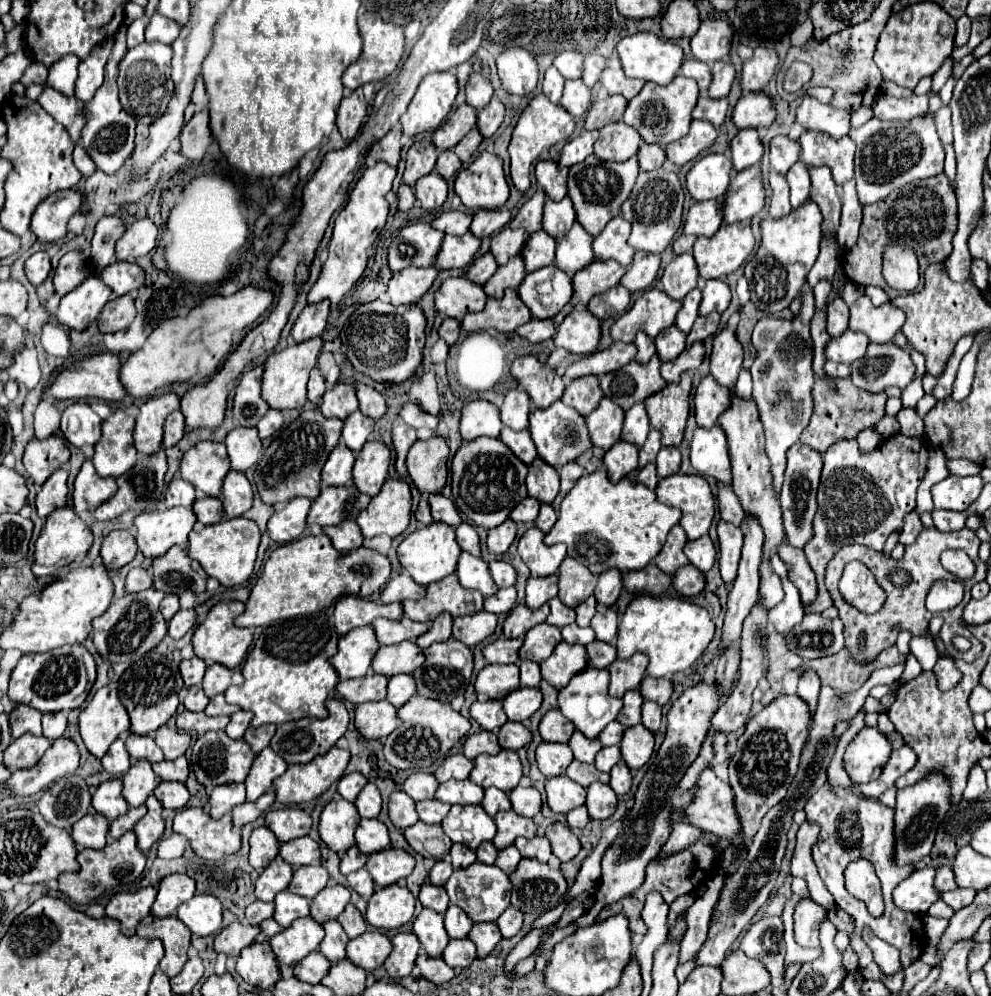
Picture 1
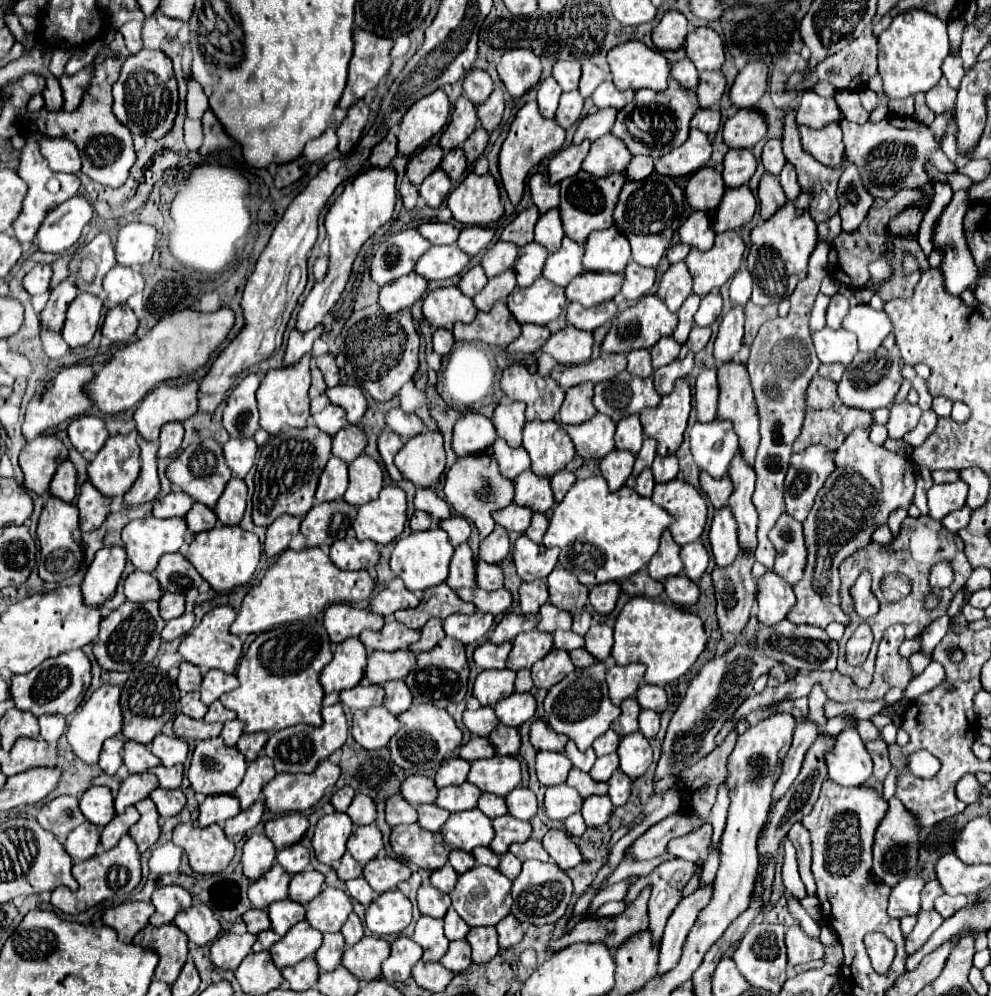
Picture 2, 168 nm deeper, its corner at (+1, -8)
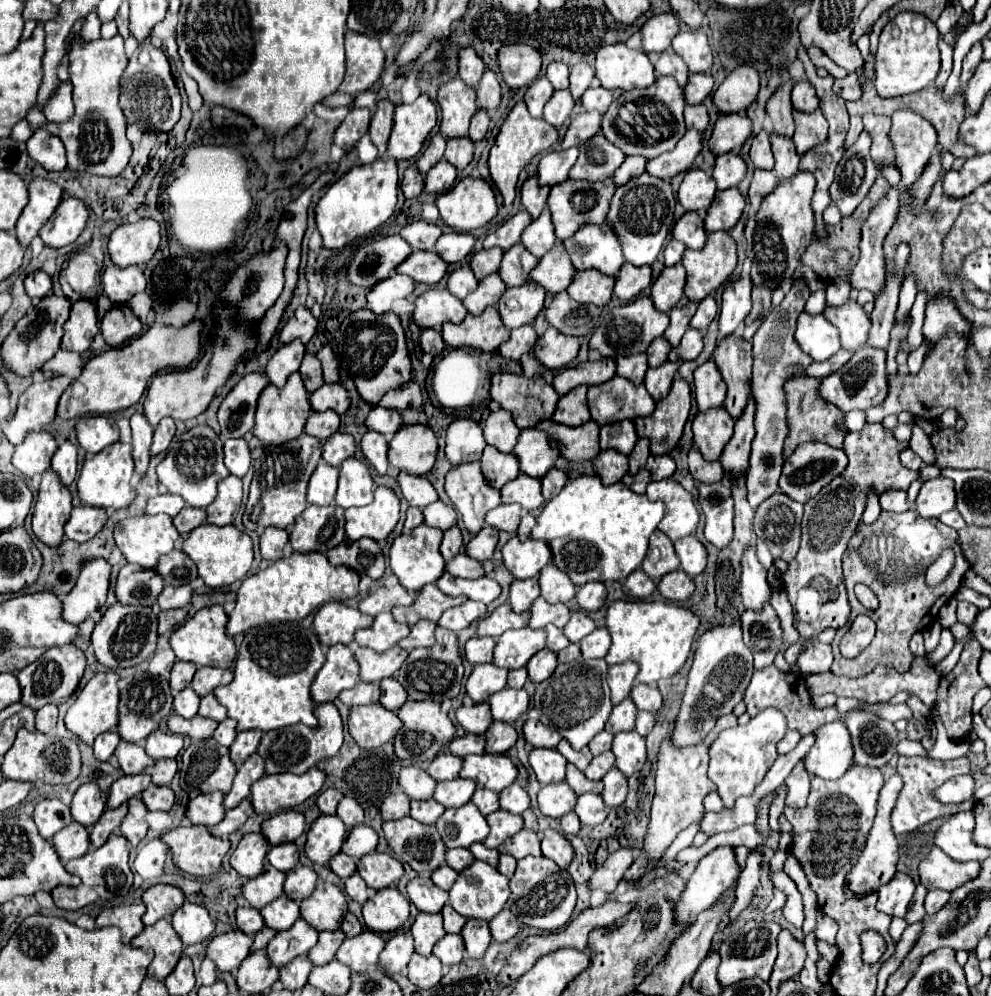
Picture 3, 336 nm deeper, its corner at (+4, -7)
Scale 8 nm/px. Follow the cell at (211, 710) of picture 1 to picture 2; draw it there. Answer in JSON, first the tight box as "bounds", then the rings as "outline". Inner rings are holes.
{"bounds":[203,700,235,724],"outline":[[[215,700],[215,702],[209,706],[209,710],[207,710],[205,718],[203,718],[203,722],[221,722],[221,724],[225,724],[225,722],[229,722],[229,720],[235,720],[235,712],[227,710],[219,700]]]}

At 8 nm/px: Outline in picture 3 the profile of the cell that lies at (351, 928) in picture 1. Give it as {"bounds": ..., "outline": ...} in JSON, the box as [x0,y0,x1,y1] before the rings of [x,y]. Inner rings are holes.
{"bounds":[340,913,362,937],"outline":[[[346,913],[346,917],[344,917],[340,929],[344,931],[346,937],[356,937],[356,935],[362,933],[362,925],[358,923],[358,919],[356,919],[352,913]]]}

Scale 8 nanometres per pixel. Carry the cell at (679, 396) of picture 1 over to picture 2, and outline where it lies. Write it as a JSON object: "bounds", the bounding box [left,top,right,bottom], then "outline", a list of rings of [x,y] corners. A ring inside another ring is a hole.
{"bounds":[641,380,691,456],"outline":[[[687,380],[675,382],[671,394],[663,396],[655,408],[641,412],[641,424],[647,438],[657,440],[657,454],[669,456],[683,442],[683,432],[687,428],[691,412],[691,388]]]}

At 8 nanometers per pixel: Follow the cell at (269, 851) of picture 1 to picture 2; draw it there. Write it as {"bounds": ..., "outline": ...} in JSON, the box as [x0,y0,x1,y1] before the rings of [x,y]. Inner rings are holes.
{"bounds":[243,834,275,880],"outline":[[[253,834],[243,846],[243,874],[251,880],[263,876],[275,862],[275,846],[265,834]]]}

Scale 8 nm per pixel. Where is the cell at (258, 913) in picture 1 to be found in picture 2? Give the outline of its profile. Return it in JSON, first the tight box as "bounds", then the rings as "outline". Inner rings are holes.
{"bounds":[243,908,271,934],"outline":[[[251,908],[243,914],[243,922],[247,924],[247,932],[249,934],[259,934],[267,928],[271,928],[271,920],[267,910],[259,910],[259,908]]]}

